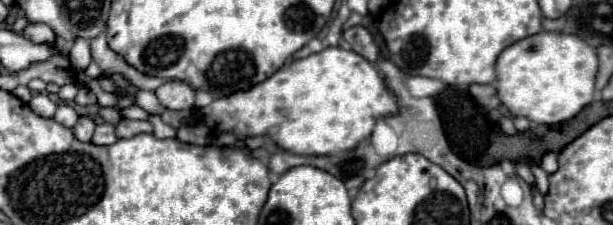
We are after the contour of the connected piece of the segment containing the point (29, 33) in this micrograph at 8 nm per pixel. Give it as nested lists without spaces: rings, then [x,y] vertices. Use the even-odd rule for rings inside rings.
[[[28,22],[28,26],[22,30],[22,36],[32,40],[32,42],[50,42],[50,44],[54,44],[54,40],[56,40],[56,34],[50,30],[50,26],[32,24],[32,22]]]

